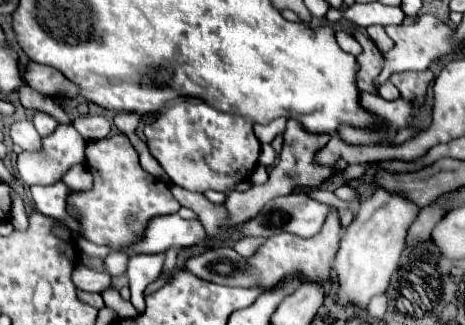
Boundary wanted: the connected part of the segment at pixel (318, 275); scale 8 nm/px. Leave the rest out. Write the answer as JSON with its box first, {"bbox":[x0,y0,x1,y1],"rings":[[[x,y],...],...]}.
{"bbox":[183,212,341,288],"rings":[[[331,212],[321,228],[319,234],[311,238],[299,238],[295,234],[279,234],[271,236],[251,258],[241,258],[233,248],[229,246],[219,246],[213,250],[207,250],[203,254],[195,254],[185,260],[183,270],[191,272],[193,276],[223,284],[223,286],[257,286],[263,284],[265,288],[277,286],[283,278],[287,276],[299,276],[303,280],[313,280],[313,282],[323,282],[329,278],[333,258],[339,250],[339,240],[341,240],[341,226],[339,226],[339,216]]]}

